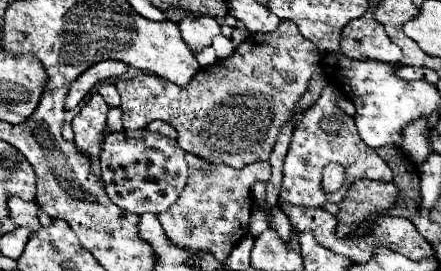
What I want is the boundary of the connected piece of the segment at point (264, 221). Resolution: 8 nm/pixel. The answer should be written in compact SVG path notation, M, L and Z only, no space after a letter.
M260 209L252 211L252 219L250 219L252 237L258 237L264 229L268 229L268 219L270 219L270 215L266 211L260 211Z

